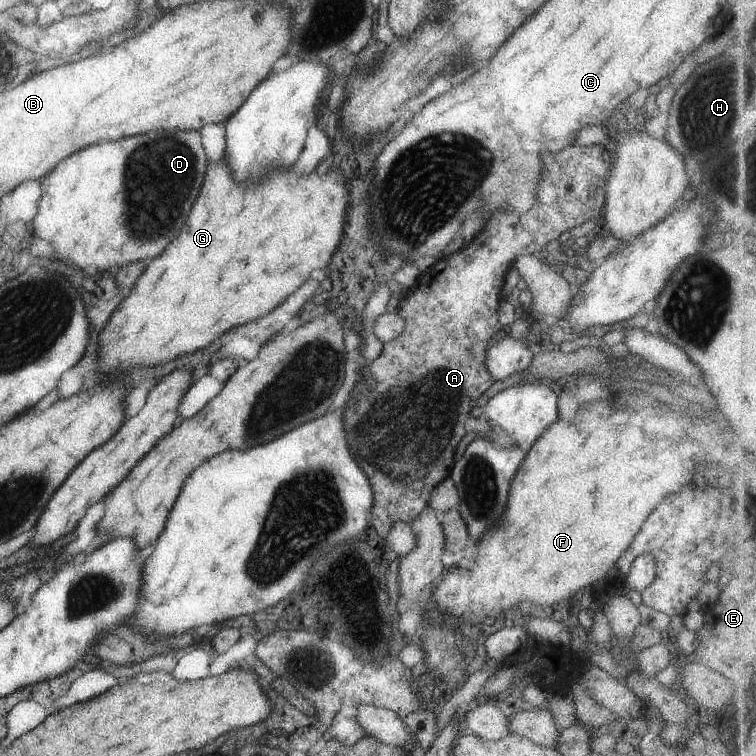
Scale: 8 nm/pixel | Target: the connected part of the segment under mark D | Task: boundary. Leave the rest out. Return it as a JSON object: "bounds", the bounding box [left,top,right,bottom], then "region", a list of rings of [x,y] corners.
{"bounds":[31,130,208,272],"region":[[[150,130],[138,135],[123,137],[118,141],[100,142],[94,145],[86,146],[68,157],[61,160],[45,178],[43,178],[43,186],[41,186],[39,202],[37,202],[37,218],[31,219],[31,236],[45,240],[47,244],[53,246],[53,256],[51,258],[61,258],[61,262],[68,267],[75,267],[77,270],[85,272],[107,271],[110,266],[116,264],[120,266],[134,263],[135,261],[143,261],[153,258],[159,254],[159,250],[163,250],[181,230],[185,216],[201,188],[204,172],[208,164],[208,158],[205,156],[202,145],[202,138],[199,131],[180,131],[180,130]]]}

